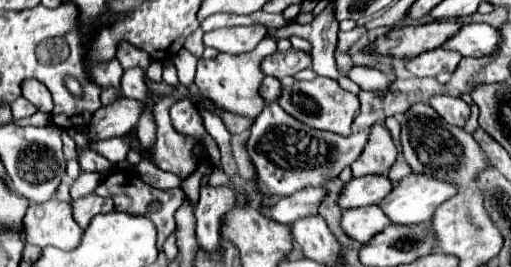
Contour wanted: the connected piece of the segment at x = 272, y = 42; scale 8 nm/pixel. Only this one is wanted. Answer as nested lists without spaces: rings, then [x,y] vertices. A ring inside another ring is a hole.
[[[266,35],[258,43],[258,47],[254,51],[240,53],[240,55],[220,53],[214,59],[200,59],[198,61],[198,71],[196,71],[194,83],[198,85],[198,89],[200,89],[200,93],[204,97],[208,97],[212,103],[216,103],[216,107],[226,109],[226,111],[232,111],[232,113],[240,113],[240,115],[246,115],[246,117],[252,117],[254,119],[266,107],[266,101],[260,95],[260,83],[264,79],[264,73],[262,73],[260,63],[262,63],[262,59],[266,55],[272,55],[278,49],[276,43],[278,43],[276,37]]]

